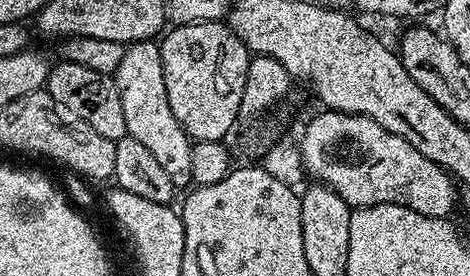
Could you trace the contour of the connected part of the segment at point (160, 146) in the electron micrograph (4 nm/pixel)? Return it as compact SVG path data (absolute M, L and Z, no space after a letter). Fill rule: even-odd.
M153 39L132 42L111 76L119 91L126 134L139 139L139 143L151 151L152 157L161 164L163 171L167 171L167 175L171 175L174 183L188 182L193 141L185 134L183 127L179 127L179 119L175 119L171 105L167 103L160 44Z

